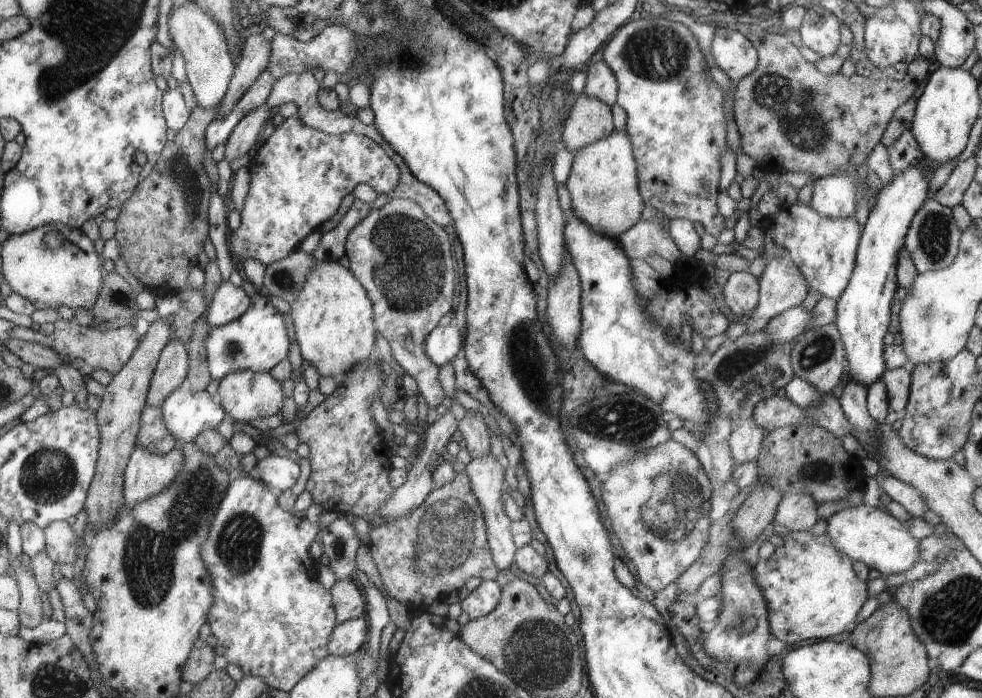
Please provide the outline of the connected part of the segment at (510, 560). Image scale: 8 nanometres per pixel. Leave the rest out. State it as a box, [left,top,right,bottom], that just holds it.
[464,452,518,571]

